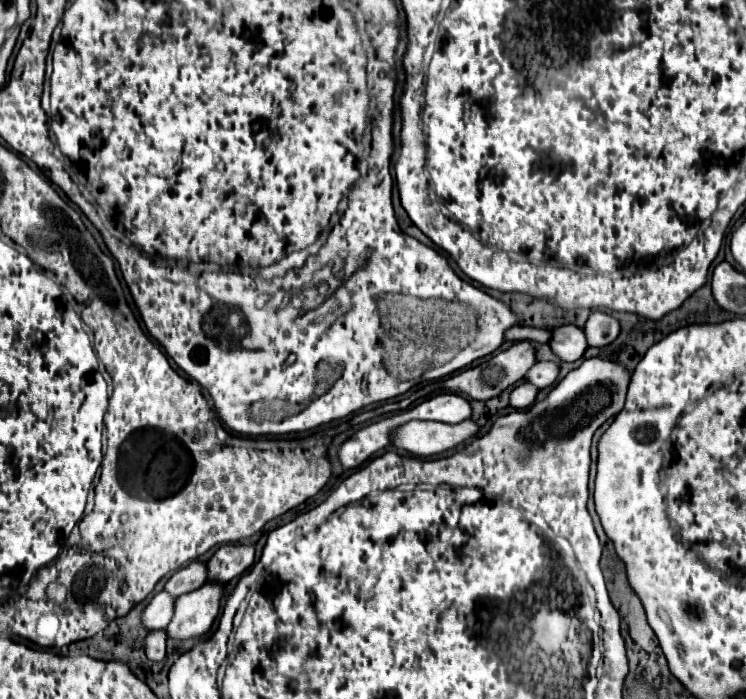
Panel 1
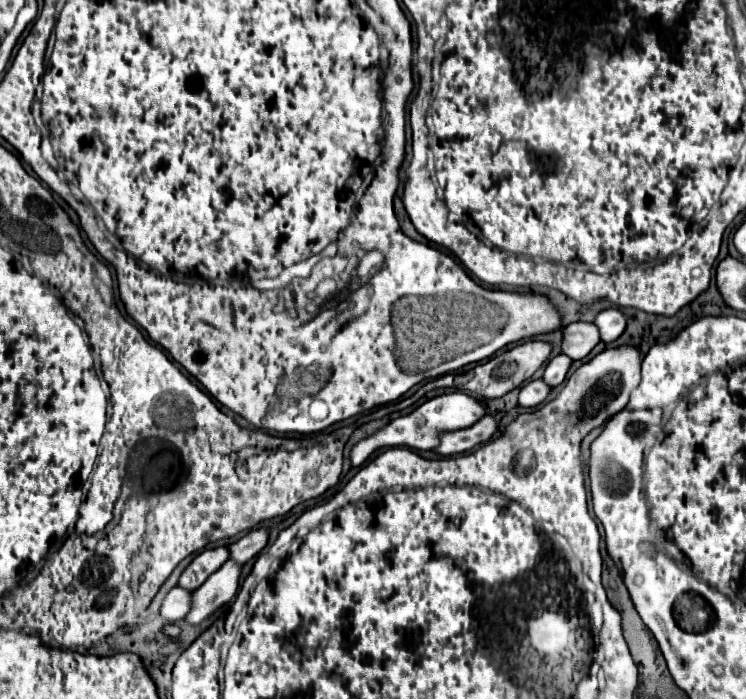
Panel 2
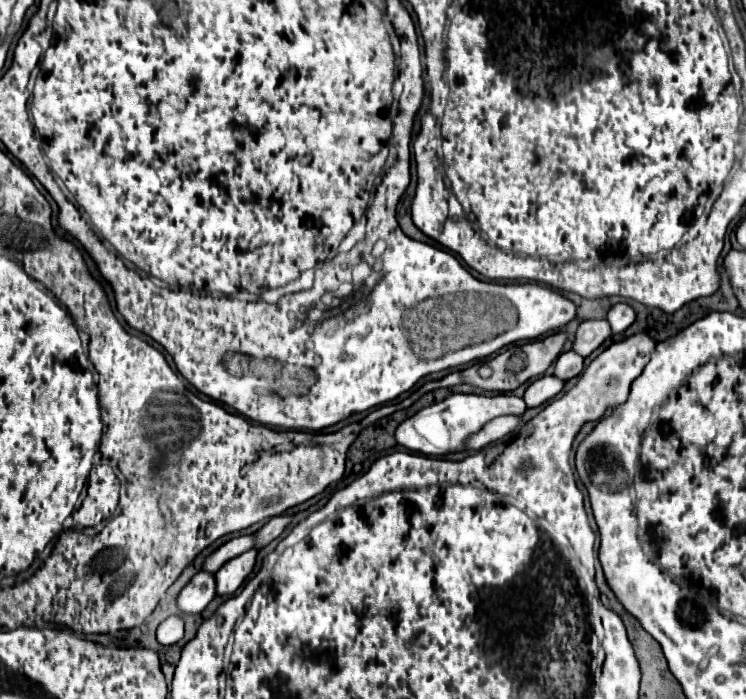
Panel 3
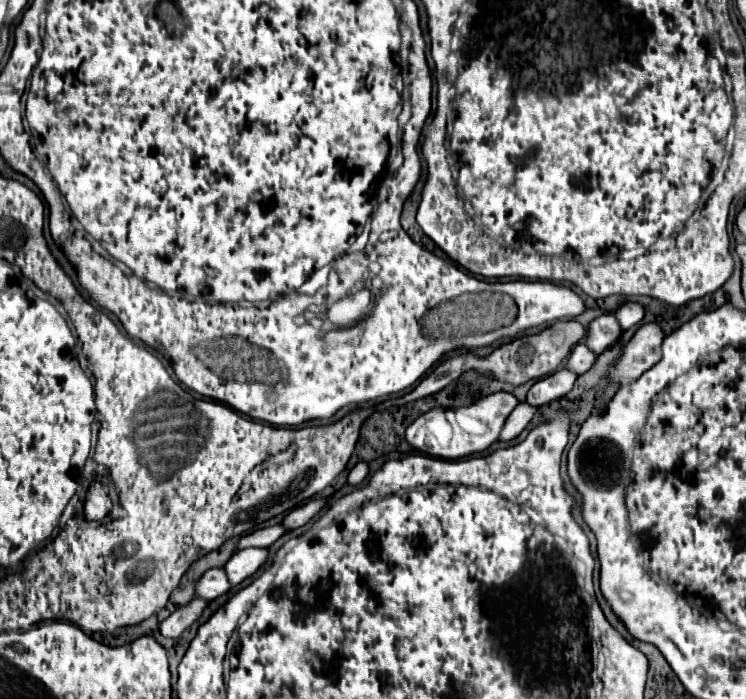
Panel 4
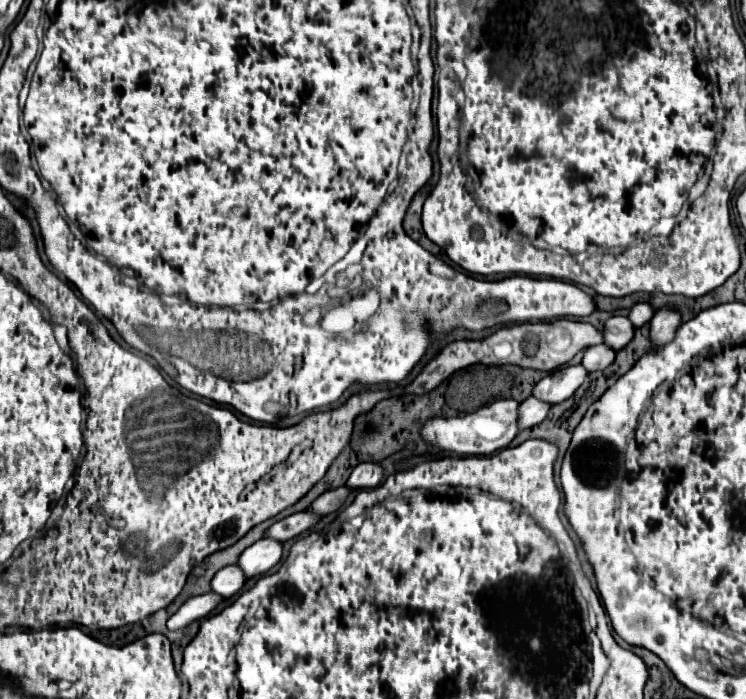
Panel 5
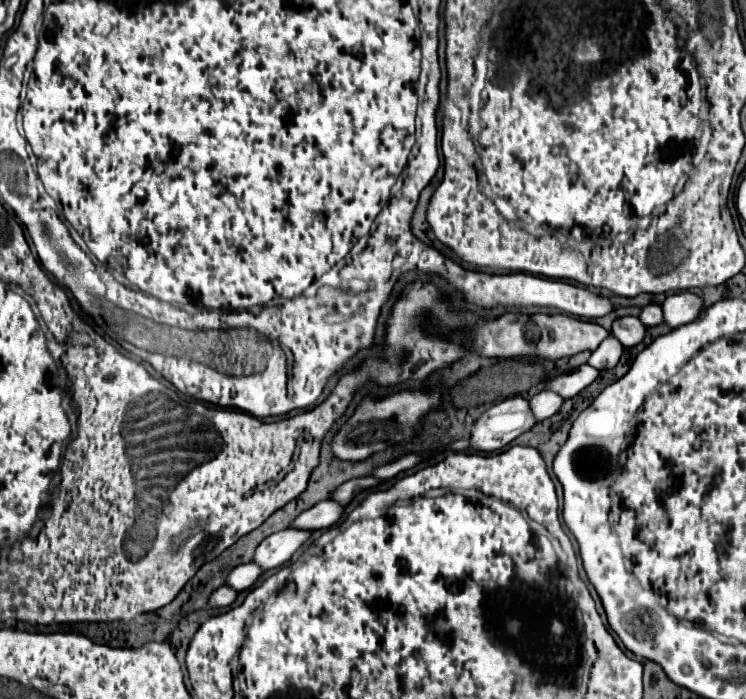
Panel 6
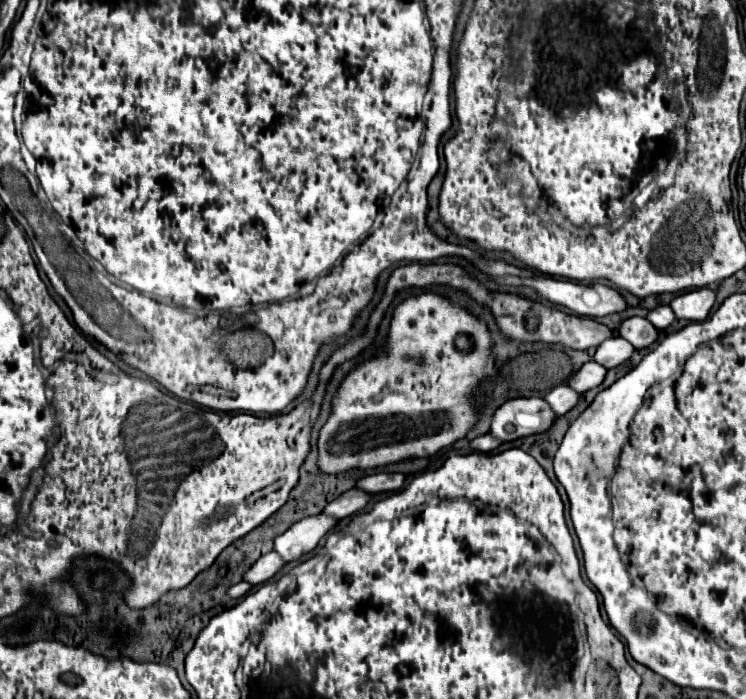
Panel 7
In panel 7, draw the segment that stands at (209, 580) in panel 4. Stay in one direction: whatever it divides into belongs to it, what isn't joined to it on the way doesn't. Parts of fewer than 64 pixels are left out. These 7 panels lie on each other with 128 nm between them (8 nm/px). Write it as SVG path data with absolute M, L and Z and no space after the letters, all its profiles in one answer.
M268 552L264 554L246 574L244 574L244 580L250 582L250 584L264 584L268 582L276 572L280 572L284 568L284 560L280 560L280 556L276 552Z

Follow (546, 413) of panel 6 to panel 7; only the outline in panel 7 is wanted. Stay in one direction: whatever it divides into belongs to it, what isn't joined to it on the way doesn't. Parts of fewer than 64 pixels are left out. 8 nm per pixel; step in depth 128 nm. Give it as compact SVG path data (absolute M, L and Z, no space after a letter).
M564 384L564 386L552 388L544 398L548 400L548 404L552 406L552 410L554 410L558 416L564 416L566 412L570 412L570 410L578 404L580 394L578 394L576 390L572 390L570 386Z

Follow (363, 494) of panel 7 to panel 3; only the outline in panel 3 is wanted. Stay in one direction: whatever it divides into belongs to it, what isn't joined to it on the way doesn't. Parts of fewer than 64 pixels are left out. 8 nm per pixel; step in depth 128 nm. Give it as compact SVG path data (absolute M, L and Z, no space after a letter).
M240 536L240 538L232 538L226 544L222 544L212 556L208 556L208 564L204 564L204 570L208 572L218 572L222 564L226 564L228 560L240 556L242 552L248 552L256 546L256 536Z

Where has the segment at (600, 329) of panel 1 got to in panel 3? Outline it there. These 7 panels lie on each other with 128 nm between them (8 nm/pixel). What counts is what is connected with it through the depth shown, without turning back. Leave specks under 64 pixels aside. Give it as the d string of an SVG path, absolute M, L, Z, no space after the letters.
M616 304L610 308L606 320L612 326L612 334L622 334L636 320L636 312L628 304Z

